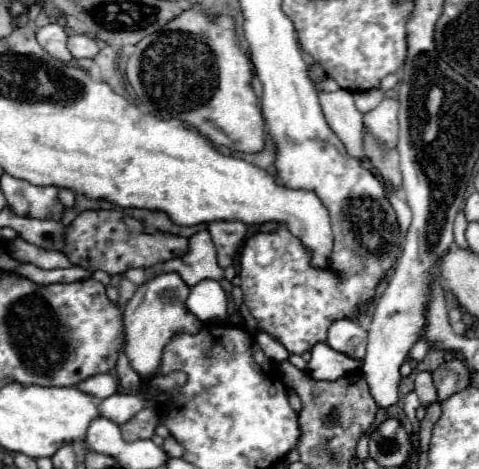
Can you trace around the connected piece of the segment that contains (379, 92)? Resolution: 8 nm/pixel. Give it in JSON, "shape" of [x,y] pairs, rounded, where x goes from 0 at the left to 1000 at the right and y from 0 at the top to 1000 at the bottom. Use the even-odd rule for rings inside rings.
{"shape":[[[777,190],[777,194],[760,194],[760,198],[739,198],[743,211],[743,228],[756,241],[768,241],[777,228],[785,228],[785,220],[793,220],[802,211],[802,190]]]}

